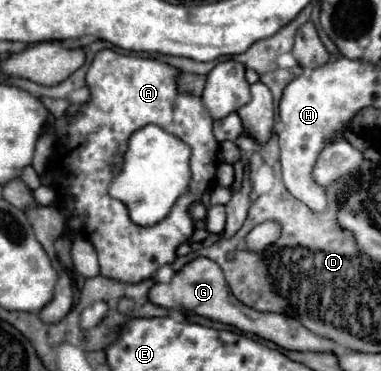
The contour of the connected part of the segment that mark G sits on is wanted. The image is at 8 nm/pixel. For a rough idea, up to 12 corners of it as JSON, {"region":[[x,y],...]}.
{"region":[[196,257],[148,299],[256,333],[282,349],[334,351],[292,317],[242,305]]}

